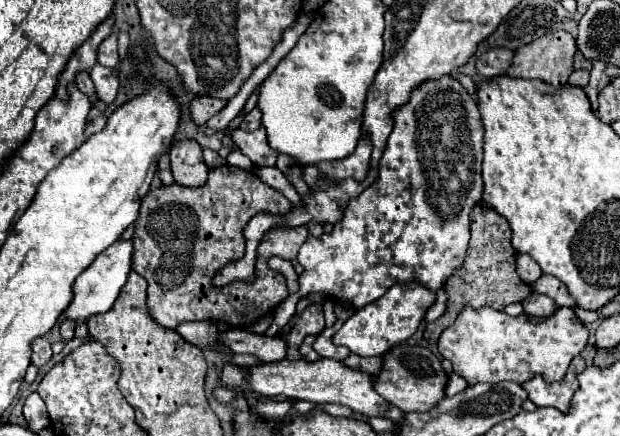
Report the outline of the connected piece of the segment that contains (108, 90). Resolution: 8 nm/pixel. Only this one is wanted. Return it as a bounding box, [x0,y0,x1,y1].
[90,64,118,104]

